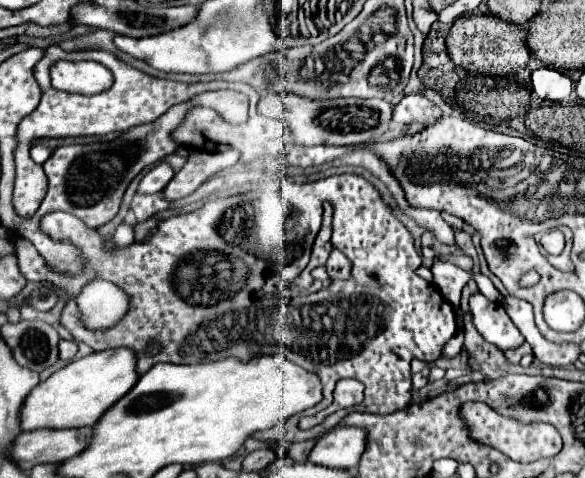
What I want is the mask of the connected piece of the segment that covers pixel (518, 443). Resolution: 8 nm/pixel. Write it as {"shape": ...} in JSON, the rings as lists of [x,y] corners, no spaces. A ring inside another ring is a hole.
{"shape":[[[466,402],[460,408],[460,415],[465,424],[470,426],[470,436],[492,446],[498,448],[500,452],[504,452],[508,458],[516,460],[516,462],[534,462],[540,458],[552,458],[560,452],[562,448],[562,438],[556,432],[556,428],[552,428],[546,422],[536,422],[536,424],[520,424],[520,420],[512,420],[506,416],[500,416],[494,408],[488,408],[482,402]]]}

